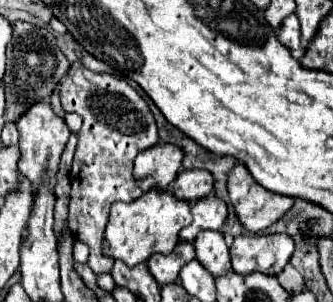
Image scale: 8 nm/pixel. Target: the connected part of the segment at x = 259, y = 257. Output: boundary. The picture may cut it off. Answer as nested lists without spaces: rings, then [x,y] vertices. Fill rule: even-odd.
[[[285,233],[277,235],[239,235],[235,237],[231,245],[231,263],[233,271],[239,275],[249,275],[249,273],[265,273],[265,275],[279,275],[283,267],[289,263],[293,255],[293,239]]]

